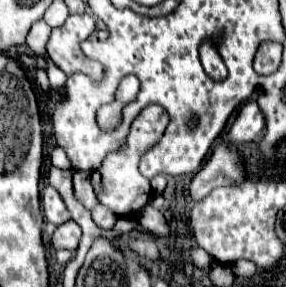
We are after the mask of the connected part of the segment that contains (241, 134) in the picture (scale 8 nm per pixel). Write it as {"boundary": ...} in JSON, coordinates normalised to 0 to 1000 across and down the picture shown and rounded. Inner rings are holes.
{"boundary":[[[860,355],[839,376],[818,432],[804,439],[797,488],[804,488],[804,502],[818,502],[832,516],[853,495],[895,488],[916,467],[923,439],[930,439],[930,418],[923,418],[923,397],[916,397],[909,369],[895,355]]]}

